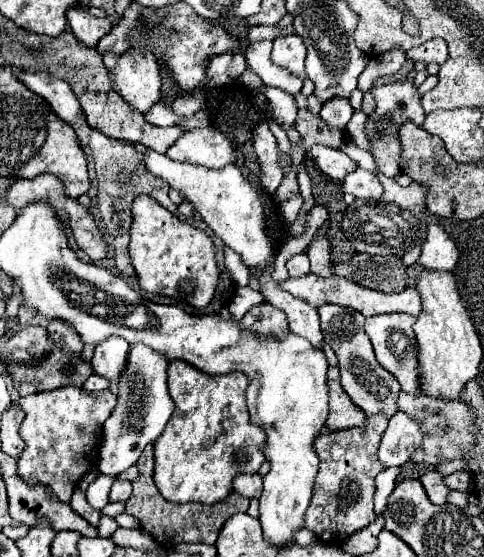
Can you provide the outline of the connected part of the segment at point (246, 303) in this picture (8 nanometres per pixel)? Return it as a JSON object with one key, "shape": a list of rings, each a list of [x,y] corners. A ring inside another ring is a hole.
{"shape":[[[247,286],[238,287],[228,309],[230,309],[230,313],[232,313],[236,319],[238,319],[238,317],[242,319],[244,313],[247,313],[252,306],[263,302],[264,298],[259,291],[252,290]],[[248,293],[250,293],[250,295],[248,295]]]}

